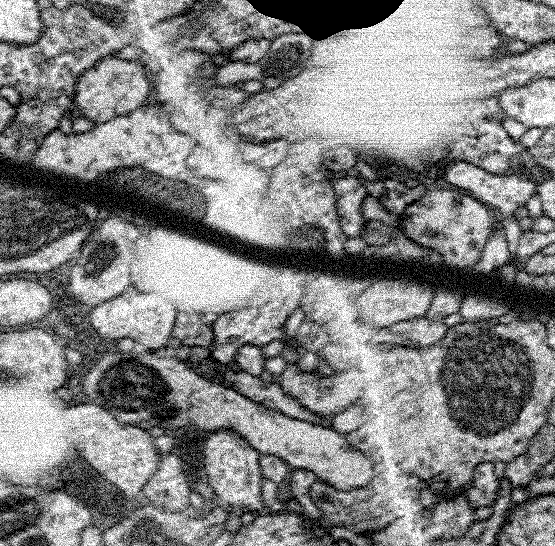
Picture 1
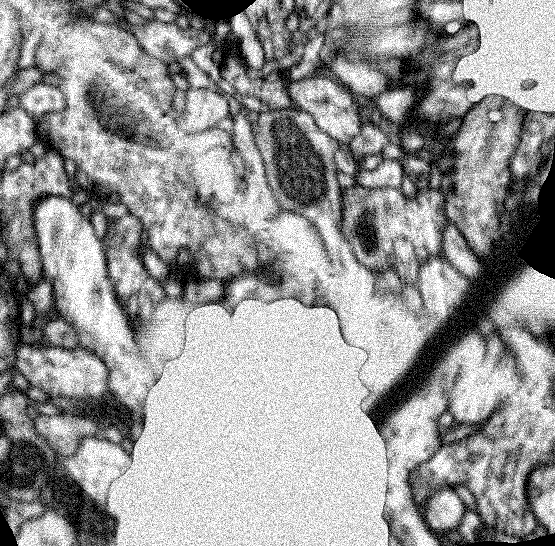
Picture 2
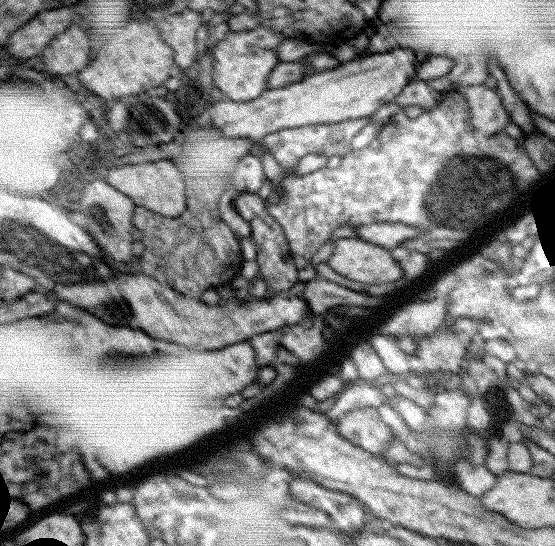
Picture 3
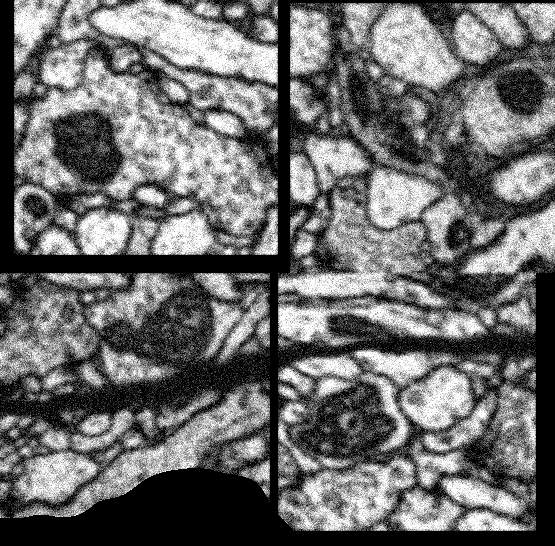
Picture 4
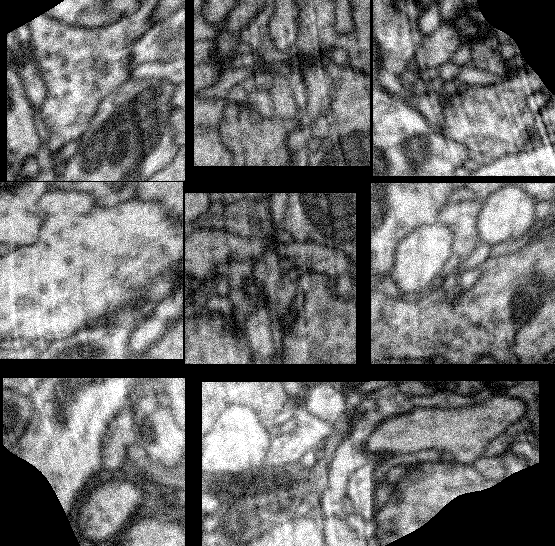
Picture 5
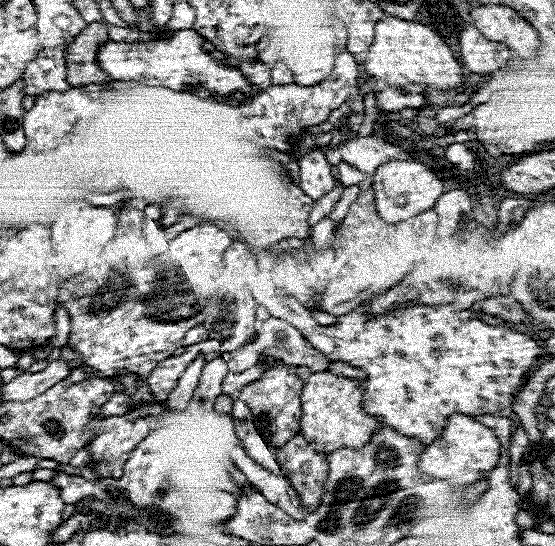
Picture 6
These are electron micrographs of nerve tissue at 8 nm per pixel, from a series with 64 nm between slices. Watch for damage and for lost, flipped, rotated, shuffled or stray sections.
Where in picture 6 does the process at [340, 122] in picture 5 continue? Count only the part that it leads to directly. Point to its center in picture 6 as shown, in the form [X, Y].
[149, 296]

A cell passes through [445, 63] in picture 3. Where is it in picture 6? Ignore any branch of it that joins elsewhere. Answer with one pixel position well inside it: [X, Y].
[181, 66]

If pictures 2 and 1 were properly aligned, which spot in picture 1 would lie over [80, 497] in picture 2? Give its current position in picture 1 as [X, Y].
[99, 488]

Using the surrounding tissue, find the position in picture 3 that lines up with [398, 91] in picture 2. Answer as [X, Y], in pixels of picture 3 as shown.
[422, 420]

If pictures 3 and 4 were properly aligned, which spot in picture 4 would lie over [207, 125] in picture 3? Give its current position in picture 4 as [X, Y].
[341, 120]

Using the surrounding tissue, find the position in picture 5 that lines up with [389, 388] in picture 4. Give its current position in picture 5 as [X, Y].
[101, 197]

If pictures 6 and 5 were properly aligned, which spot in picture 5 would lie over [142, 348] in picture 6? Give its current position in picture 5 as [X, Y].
[355, 109]

